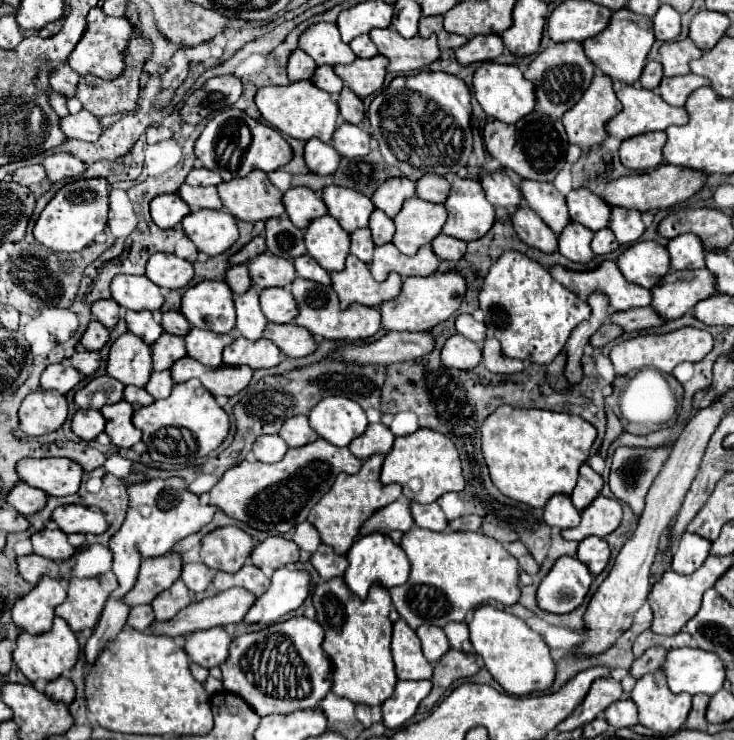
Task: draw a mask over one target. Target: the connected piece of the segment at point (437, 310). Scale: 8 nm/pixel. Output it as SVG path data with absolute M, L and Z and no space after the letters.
M434 273L430 277L406 277L402 293L394 301L380 305L382 327L386 331L426 331L446 321L462 303L466 295L466 279L456 273Z

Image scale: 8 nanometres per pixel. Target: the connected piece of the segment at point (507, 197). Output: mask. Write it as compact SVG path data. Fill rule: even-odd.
M484 173L482 187L494 207L512 207L512 211L516 211L524 201L522 191L510 181L506 173Z

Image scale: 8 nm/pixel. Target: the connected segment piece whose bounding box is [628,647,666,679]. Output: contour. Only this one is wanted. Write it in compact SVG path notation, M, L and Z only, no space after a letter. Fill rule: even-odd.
M650 647L650 649L644 651L642 657L638 657L638 659L632 663L632 667L628 669L628 673L630 673L634 679L640 679L640 677L646 675L646 673L654 673L654 671L660 669L664 655L666 655L666 649L662 649L662 647Z

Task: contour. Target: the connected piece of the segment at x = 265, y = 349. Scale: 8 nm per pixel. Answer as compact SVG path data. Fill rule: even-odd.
M238 337L238 341L234 341L234 345L226 347L224 351L224 365L230 367L248 365L252 369L270 369L276 367L282 359L282 351L268 339L248 341L244 337Z

